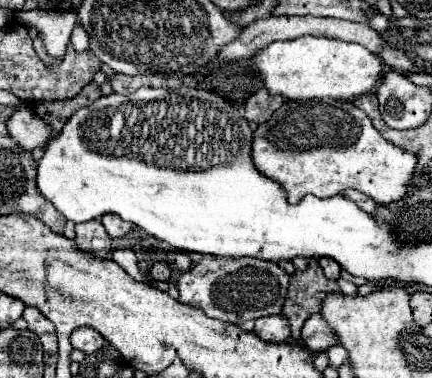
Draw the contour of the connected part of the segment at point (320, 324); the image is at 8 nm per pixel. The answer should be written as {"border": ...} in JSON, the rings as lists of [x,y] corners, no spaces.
{"border":[[[312,314],[304,328],[302,328],[302,336],[300,336],[300,344],[310,352],[310,354],[318,354],[330,346],[336,344],[336,338],[332,336],[332,330],[326,326],[324,318],[320,314]]]}

